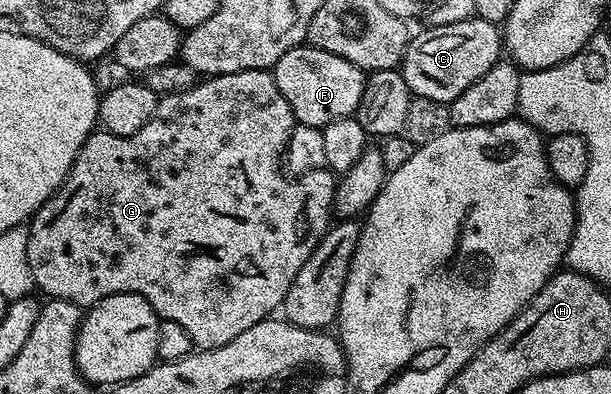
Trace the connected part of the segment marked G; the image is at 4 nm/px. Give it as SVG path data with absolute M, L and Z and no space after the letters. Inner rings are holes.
M259 68L210 76L201 79L185 92L161 95L156 101L156 109L150 122L146 122L146 126L142 126L142 130L138 130L138 134L133 136L119 136L103 130L93 131L92 135L86 138L82 150L78 150L74 166L69 170L62 186L32 215L28 224L26 258L30 262L33 285L39 291L41 288L45 297L74 302L84 310L114 294L133 292L146 298L146 302L150 302L161 320L178 322L178 326L182 326L182 330L190 334L197 349L226 346L226 342L238 338L238 334L250 330L250 326L269 319L275 313L272 311L275 308L277 311L283 305L294 278L298 278L298 270L302 270L306 258L310 258L310 254L328 231L334 216L332 199L336 193L337 177L331 171L315 168L295 178L289 178L282 167L282 157L288 147L293 127L290 102L282 98L282 90L278 90L271 71Z

